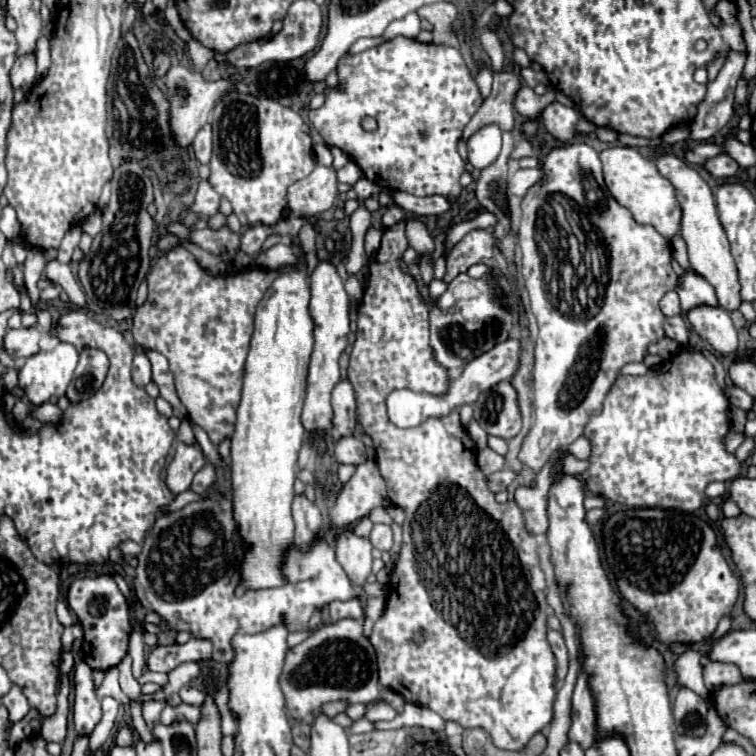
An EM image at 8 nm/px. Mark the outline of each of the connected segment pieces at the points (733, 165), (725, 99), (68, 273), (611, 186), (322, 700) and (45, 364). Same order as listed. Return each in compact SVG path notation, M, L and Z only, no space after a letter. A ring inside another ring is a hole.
M719 155L719 157L715 157L715 159L709 159L709 161L705 163L705 169L707 169L713 177L725 179L725 177L733 177L733 175L739 171L739 165L737 165L737 161L735 161L733 157L729 157L729 155Z
M729 53L717 79L709 83L707 97L699 105L697 117L691 123L693 141L705 141L709 137L715 137L723 127L729 125L729 121L733 121L733 97L745 59L745 53Z
M53 259L53 261L47 263L45 273L47 273L47 277L49 277L53 283L59 283L59 285L63 287L63 291L69 295L69 299L71 299L77 307L87 309L85 293L83 293L83 289L79 287L79 281L75 279L71 265L63 265L63 263L59 263L59 261Z
M617 145L603 149L599 153L599 159L603 163L605 185L609 193L615 197L615 201L619 201L619 205L629 209L639 225L651 225L659 233L663 233L663 237L671 239L679 231L681 207L675 199L673 185L659 175L655 163L649 157L643 157L633 147L617 147Z
M341 619L337 623L323 625L313 631L309 639L289 649L281 673L281 689L285 693L289 717L299 721L309 721L311 715L329 701L347 699L349 703L371 703L377 699L377 657L369 639L363 635L363 623Z
M59 343L51 351L39 351L27 357L21 367L19 387L25 389L27 399L33 405L41 405L57 393L65 395L73 379L77 359L79 353L71 343Z

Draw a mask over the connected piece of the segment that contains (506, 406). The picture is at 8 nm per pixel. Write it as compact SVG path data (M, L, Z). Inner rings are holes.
M509 381L483 391L473 403L473 419L487 435L513 439L521 431L521 415L517 407L517 393Z

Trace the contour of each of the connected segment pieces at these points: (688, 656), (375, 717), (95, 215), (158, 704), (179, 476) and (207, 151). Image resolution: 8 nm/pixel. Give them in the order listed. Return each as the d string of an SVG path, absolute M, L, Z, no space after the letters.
M685 651L677 663L675 663L675 671L677 671L677 679L681 687L687 687L691 691L695 691L699 697L707 697L709 691L703 683L703 667L699 663L699 651Z
M387 703L375 705L375 707L371 707L367 711L367 719L369 721L391 721L391 719L395 719L395 715L397 715L397 711Z
M95 209L95 211L81 223L81 229L83 229L85 233L89 233L91 237L95 237L95 235L99 233L99 229L101 229L101 211Z
M148 701L142 705L143 719L149 725L149 729L153 729L153 725L160 719L162 710L168 705L167 701Z
M179 443L177 453L171 461L171 465L167 467L167 489L171 491L173 497L177 497L179 493L187 491L191 487L193 475L207 463L203 451L199 445L185 445Z
M203 125L193 139L193 153L199 163L209 163L211 159L211 125Z

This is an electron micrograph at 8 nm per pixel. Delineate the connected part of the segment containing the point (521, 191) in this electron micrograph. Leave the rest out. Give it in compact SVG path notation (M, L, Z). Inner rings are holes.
M519 169L513 177L509 177L507 191L509 191L509 195L517 195L523 199L525 193L529 191L529 187L539 183L541 177L543 177L541 169Z

